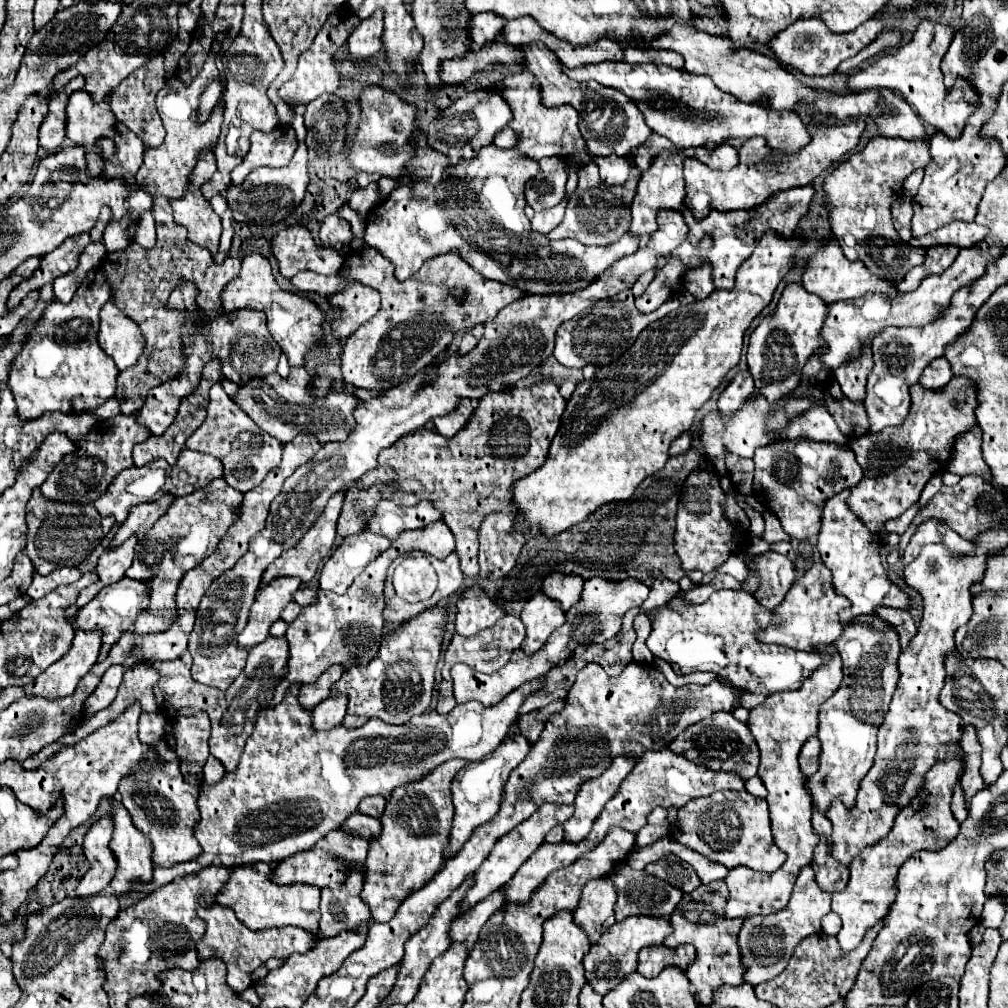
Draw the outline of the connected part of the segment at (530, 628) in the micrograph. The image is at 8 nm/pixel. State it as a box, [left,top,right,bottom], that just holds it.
[521,591,565,655]

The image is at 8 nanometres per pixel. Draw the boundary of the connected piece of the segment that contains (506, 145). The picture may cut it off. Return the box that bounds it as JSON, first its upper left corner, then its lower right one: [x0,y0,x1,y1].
[495,127,515,149]

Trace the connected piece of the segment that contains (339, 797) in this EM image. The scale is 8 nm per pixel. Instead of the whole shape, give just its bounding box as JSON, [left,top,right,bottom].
[135,675,545,893]

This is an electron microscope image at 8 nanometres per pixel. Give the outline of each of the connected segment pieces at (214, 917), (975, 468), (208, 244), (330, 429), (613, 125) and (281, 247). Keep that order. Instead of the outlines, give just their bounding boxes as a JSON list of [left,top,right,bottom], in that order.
[[197,905,317,993],[947,425,991,481],[171,197,221,255],[233,369,361,445],[521,43,651,157],[271,225,343,277]]

